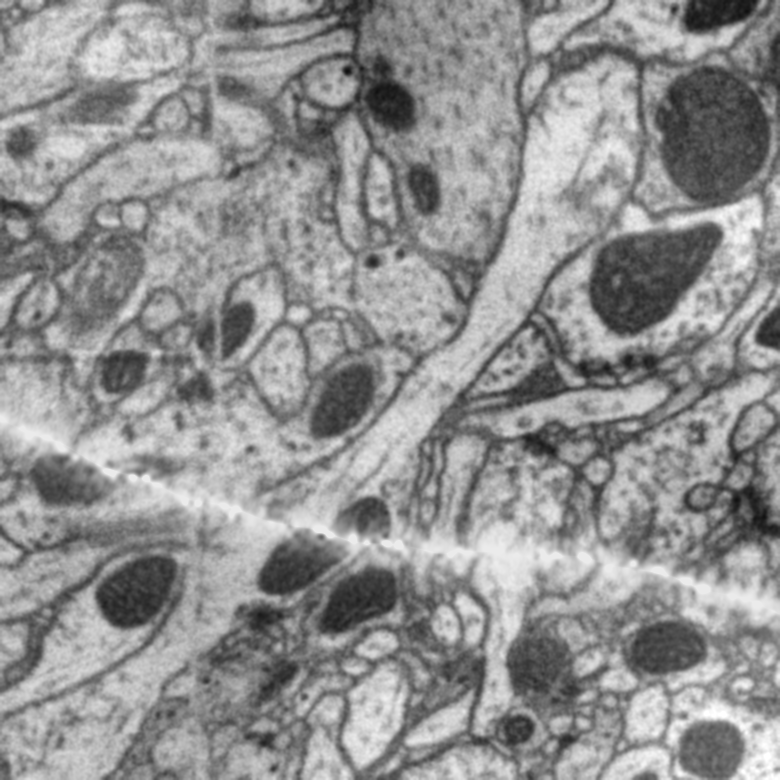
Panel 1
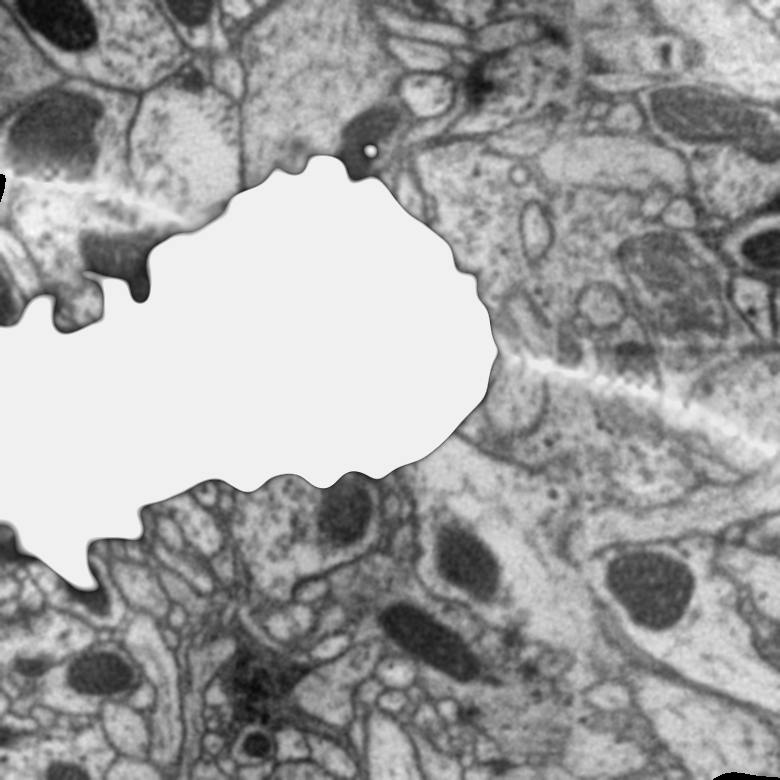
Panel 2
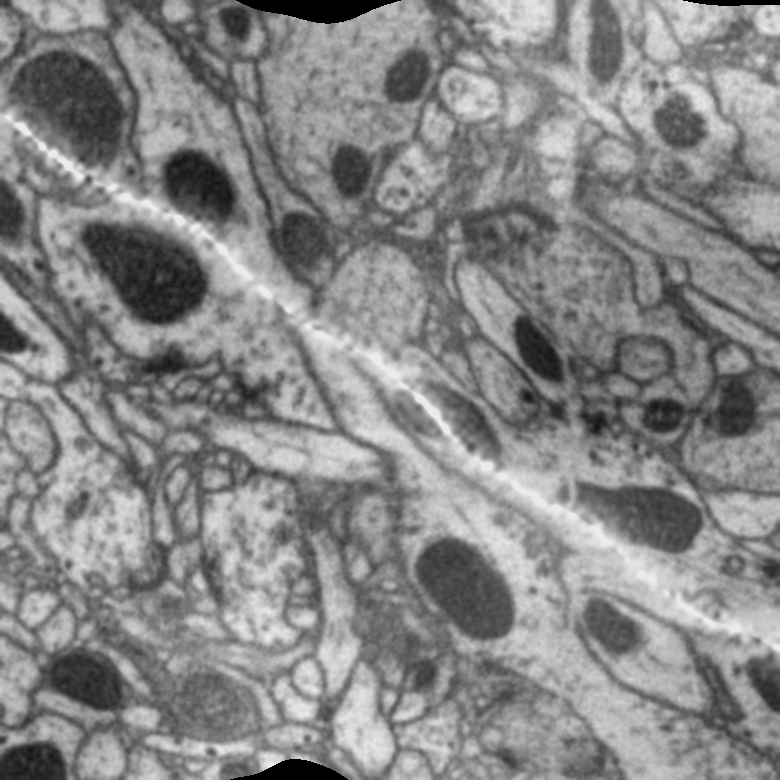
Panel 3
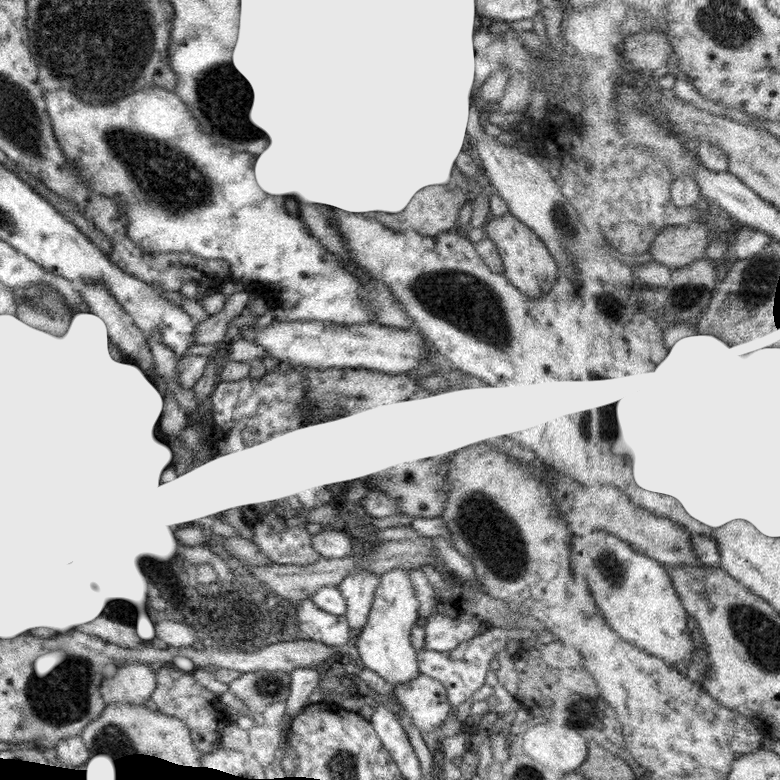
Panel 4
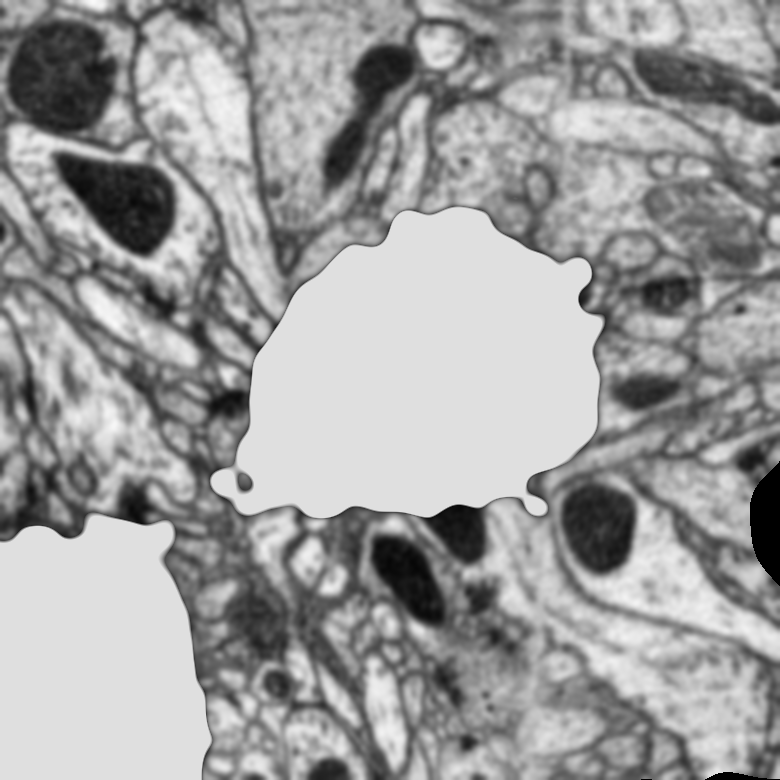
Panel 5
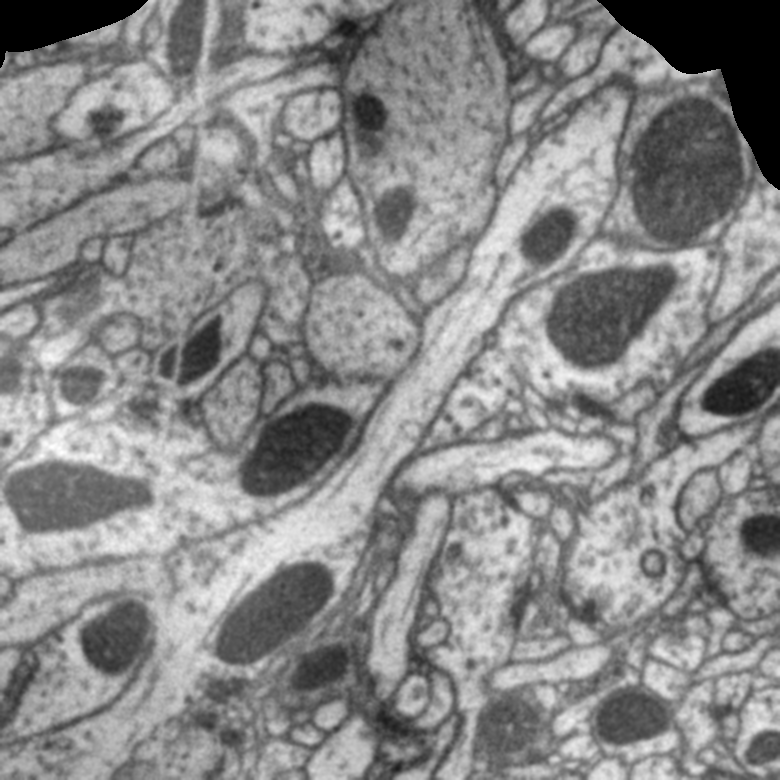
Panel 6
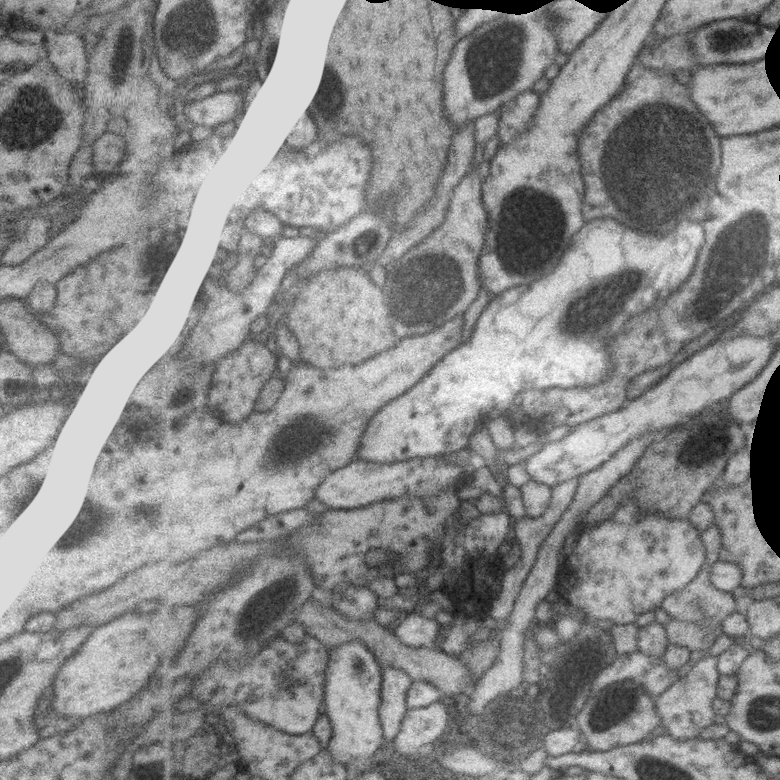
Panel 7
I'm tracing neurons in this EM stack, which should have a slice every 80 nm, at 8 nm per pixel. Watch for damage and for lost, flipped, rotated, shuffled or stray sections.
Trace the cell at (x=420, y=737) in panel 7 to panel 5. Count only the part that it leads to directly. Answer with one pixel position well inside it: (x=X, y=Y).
(x=307, y=562)

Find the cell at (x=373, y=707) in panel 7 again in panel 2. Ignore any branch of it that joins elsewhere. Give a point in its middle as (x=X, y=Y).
(x=392, y=772)

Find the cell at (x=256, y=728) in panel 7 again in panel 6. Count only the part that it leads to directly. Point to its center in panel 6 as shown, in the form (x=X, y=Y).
(x=275, y=757)

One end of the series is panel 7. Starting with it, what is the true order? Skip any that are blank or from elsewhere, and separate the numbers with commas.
7, 4, 3, 6, 1, 5, 2

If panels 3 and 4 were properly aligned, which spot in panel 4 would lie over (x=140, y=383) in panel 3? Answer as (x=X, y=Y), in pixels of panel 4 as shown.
(x=157, y=279)

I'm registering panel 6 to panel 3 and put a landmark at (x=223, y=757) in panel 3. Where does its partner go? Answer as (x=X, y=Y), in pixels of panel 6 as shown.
(x=494, y=779)

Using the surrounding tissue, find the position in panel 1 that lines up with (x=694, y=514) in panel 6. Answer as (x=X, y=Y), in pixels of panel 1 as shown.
(x=746, y=444)

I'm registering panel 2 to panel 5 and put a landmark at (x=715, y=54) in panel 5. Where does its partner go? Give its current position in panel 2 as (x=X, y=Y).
(x=738, y=86)

